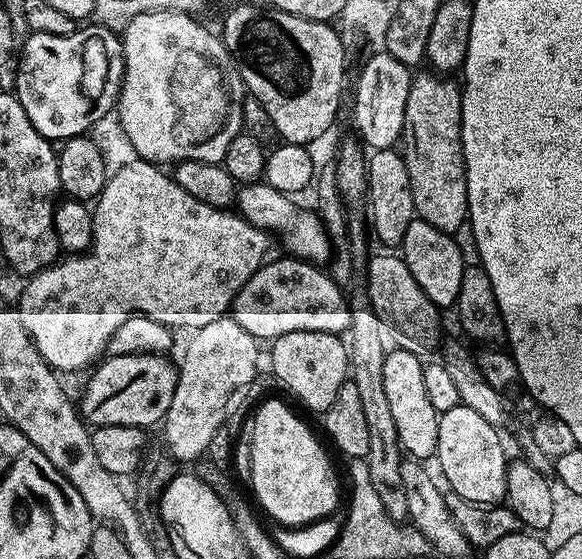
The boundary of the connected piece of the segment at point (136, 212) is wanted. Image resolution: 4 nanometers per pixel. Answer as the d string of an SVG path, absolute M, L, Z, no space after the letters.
M142 163L128 165L122 167L116 174L109 176L100 196L94 202L91 249L79 255L65 256L63 259L57 260L56 264L49 269L31 274L27 278L28 286L20 293L18 312L26 331L32 337L34 347L38 347L42 359L46 359L50 368L59 371L61 374L76 373L79 369L84 368L87 370L93 363L101 360L114 331L118 331L118 327L122 327L125 319L132 314L149 317L176 331L179 331L179 329L195 331L206 327L206 323L214 323L214 319L225 316L231 310L232 300L238 295L240 288L248 282L250 275L254 275L254 271L260 269L269 256L268 241L270 241L269 234L265 233L263 229L254 227L235 212L228 209L215 209L198 199L194 199L194 195L182 191L182 187L178 187L178 183L172 180L167 172L163 173L162 170L155 169L152 165L142 165Z

